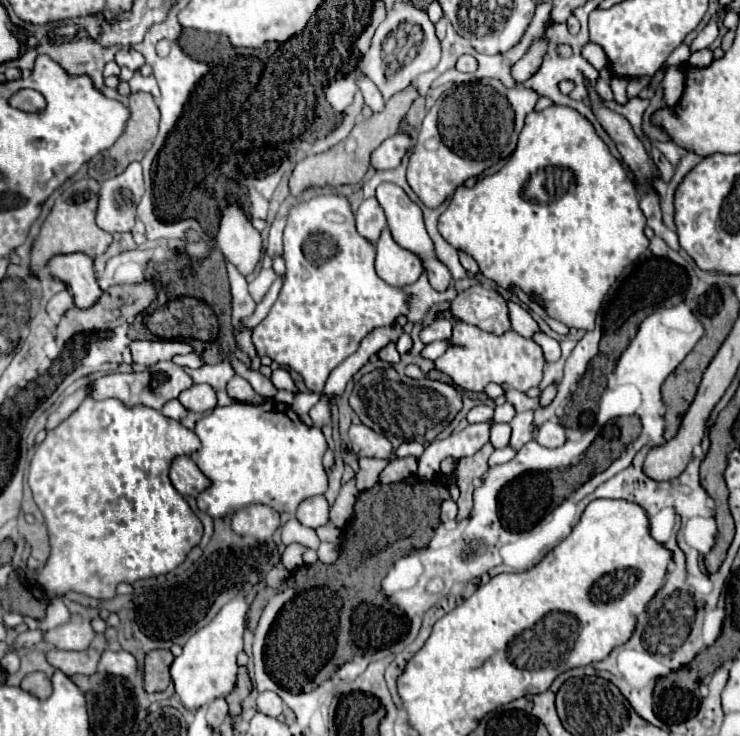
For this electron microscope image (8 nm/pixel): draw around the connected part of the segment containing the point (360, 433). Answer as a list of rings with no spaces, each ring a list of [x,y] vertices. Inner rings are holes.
[[[351,425],[349,441],[351,441],[353,453],[357,457],[377,457],[377,459],[387,459],[387,461],[397,459],[395,449],[387,441],[387,437],[375,433],[373,429],[369,429],[365,425]]]

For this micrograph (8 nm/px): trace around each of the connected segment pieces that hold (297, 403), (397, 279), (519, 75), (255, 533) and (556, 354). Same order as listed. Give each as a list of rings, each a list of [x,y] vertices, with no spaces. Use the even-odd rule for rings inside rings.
[[[299,393],[295,395],[291,407],[295,413],[307,413],[319,399],[321,399],[321,393]]]
[[[389,229],[381,233],[381,239],[377,241],[377,257],[375,257],[375,271],[377,275],[395,287],[403,287],[409,283],[415,283],[419,275],[423,273],[421,261],[411,251],[399,247]]]
[[[545,41],[533,43],[531,51],[521,61],[517,61],[517,65],[513,65],[513,79],[515,81],[529,79],[537,71],[537,67],[541,65],[543,55],[545,55]]]
[[[247,505],[239,509],[231,521],[235,533],[255,537],[259,541],[269,541],[279,525],[279,513],[269,505]]]
[[[537,333],[537,335],[533,337],[533,341],[541,345],[541,349],[543,349],[543,353],[545,353],[545,359],[547,359],[547,361],[557,361],[557,359],[561,357],[559,343],[557,343],[555,339],[547,337],[545,333]]]

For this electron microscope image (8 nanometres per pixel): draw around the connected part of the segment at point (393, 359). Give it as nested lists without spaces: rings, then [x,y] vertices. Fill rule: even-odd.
[[[395,343],[385,345],[377,355],[379,355],[381,361],[387,361],[387,363],[397,363],[397,361],[399,361],[399,353],[397,353],[397,349],[395,349]]]

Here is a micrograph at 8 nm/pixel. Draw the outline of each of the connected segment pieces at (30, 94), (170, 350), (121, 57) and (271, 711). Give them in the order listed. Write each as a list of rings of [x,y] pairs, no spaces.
[[[21,89],[9,97],[9,105],[27,113],[43,113],[45,111],[45,99],[35,89]]]
[[[163,339],[133,341],[129,347],[131,347],[133,363],[139,365],[153,365],[157,361],[171,359],[173,355],[185,355],[193,351],[193,347],[187,341],[163,341]]]
[[[121,47],[115,55],[115,61],[117,61],[119,67],[129,67],[129,69],[137,71],[137,69],[143,67],[145,57],[139,51],[135,51],[133,47]]]
[[[263,691],[257,697],[257,709],[261,713],[265,713],[265,715],[279,717],[281,711],[283,711],[283,699],[277,693],[273,693],[273,691]]]

